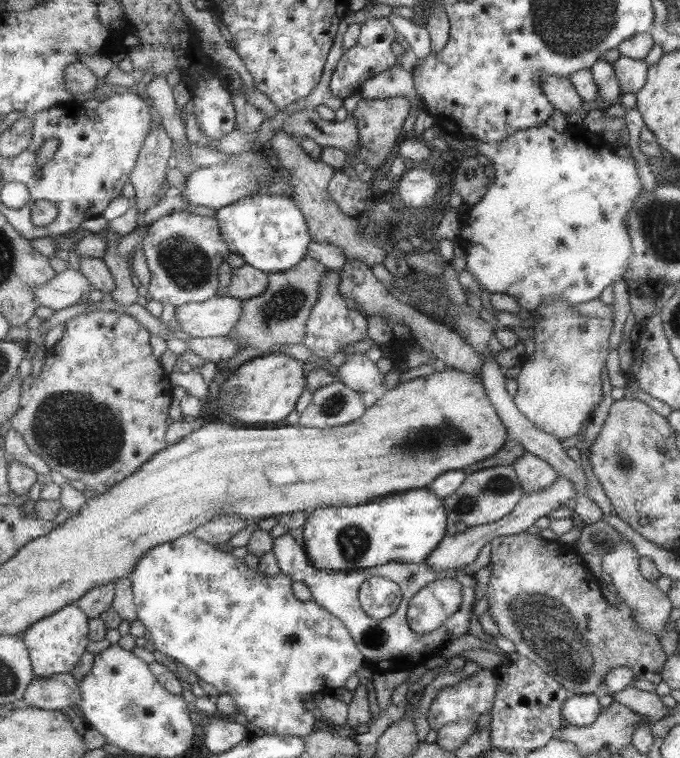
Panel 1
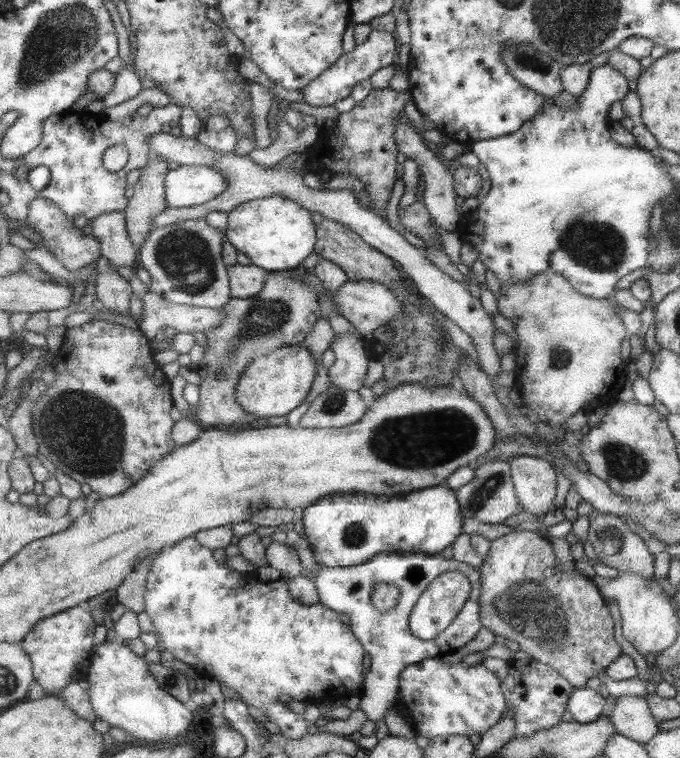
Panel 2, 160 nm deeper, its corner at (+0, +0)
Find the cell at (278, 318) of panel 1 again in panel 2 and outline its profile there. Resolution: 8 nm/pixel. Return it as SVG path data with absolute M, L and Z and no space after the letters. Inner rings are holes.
M301 265L293 270L293 273L280 271L270 273L267 283L259 295L249 299L232 298L230 303L221 309L225 312L223 324L215 330L205 332L207 348L204 350L203 358L196 365L196 373L200 377L200 405L196 412L195 419L208 428L228 428L231 424L245 424L245 422L255 422L257 416L245 412L243 406L238 404L237 389L247 367L261 356L267 356L276 349L283 346L295 346L301 344L313 330L313 326L318 324L322 317L320 298L313 293L309 284L305 283L305 276L309 271Z

